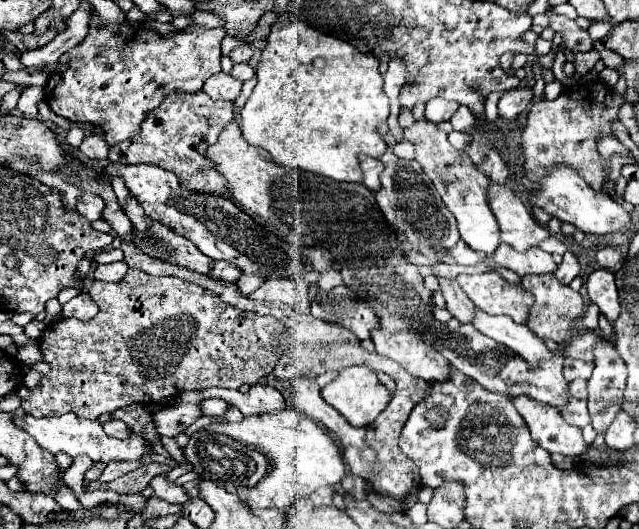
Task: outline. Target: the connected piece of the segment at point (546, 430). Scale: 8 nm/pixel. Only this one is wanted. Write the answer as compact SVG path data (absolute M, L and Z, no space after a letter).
M517 396L515 408L527 422L535 442L547 452L559 452L563 456L575 458L587 450L581 428L567 424L557 408L537 402L529 396Z

